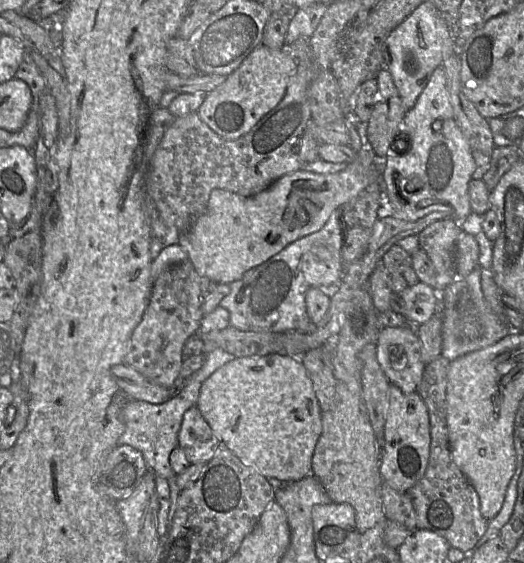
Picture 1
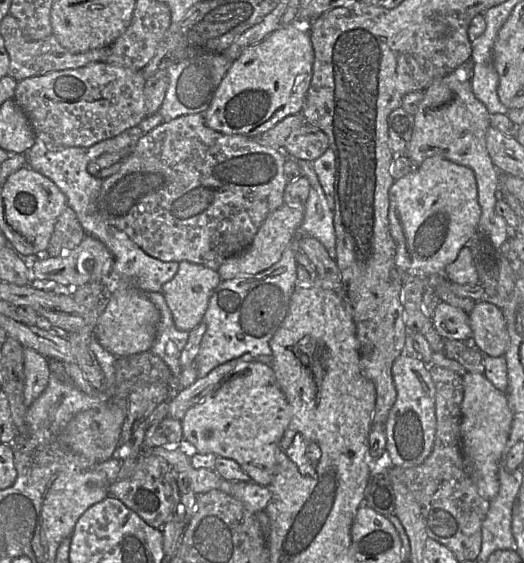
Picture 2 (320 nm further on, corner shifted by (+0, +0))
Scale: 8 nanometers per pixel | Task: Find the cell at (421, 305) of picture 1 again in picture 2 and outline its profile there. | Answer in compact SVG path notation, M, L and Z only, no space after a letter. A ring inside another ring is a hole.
M440 301L435 308L431 321L442 338L472 342L469 314L462 309Z

